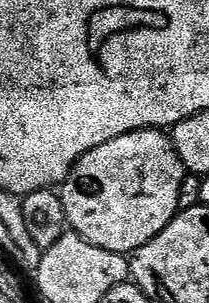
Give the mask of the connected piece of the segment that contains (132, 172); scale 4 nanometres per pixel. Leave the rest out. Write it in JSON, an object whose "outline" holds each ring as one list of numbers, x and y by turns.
{"outline":[[164,129,136,130,115,140,107,140,107,144,99,144,99,148,83,155,74,164,59,193,67,212,68,229,72,233,107,252,129,256,159,236,167,224,171,224,171,220,182,209,186,182,187,171,175,152,172,137]]}

